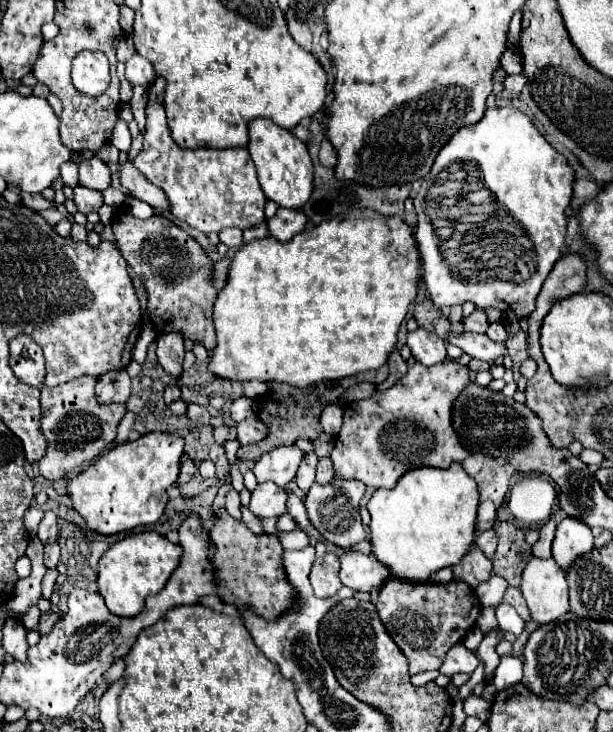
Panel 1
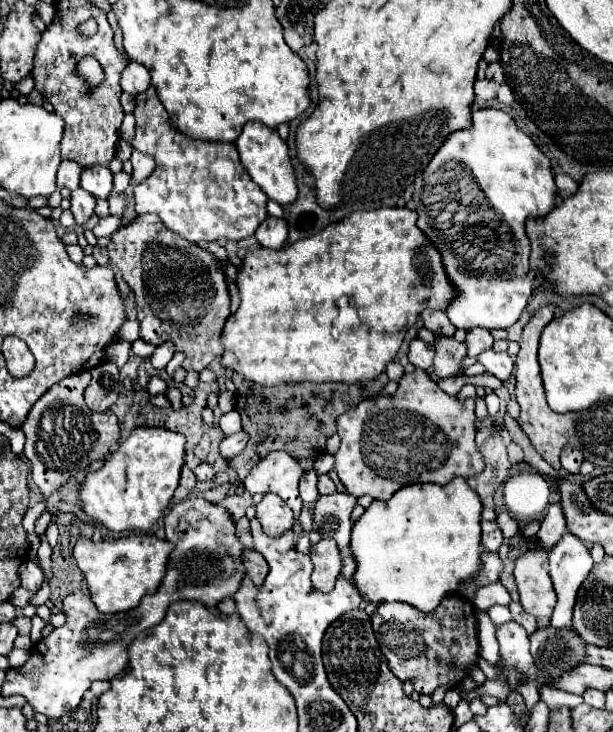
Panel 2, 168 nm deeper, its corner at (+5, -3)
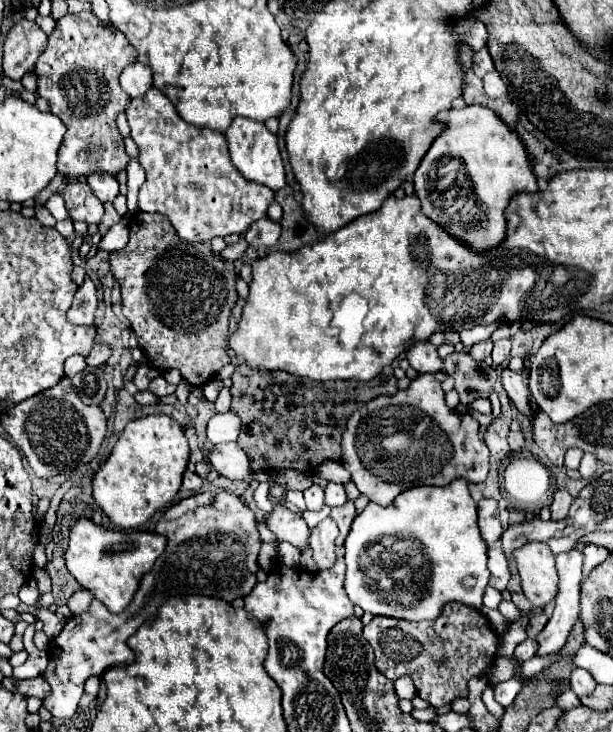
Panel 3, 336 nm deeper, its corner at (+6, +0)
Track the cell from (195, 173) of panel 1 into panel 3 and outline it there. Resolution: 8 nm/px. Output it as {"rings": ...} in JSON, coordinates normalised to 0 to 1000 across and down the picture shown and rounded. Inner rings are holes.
{"rings":[[[245,120],[238,131],[219,134],[206,148],[206,158],[215,178],[215,191],[228,205],[225,221],[238,235],[238,249],[228,254],[225,270],[232,290],[268,292],[287,311],[287,320],[303,331],[339,331],[352,322],[365,325],[372,320],[398,320],[411,303],[434,298],[434,287],[447,276],[447,262],[437,254],[421,254],[401,246],[378,227],[365,183],[300,167],[274,131],[258,120]]]}

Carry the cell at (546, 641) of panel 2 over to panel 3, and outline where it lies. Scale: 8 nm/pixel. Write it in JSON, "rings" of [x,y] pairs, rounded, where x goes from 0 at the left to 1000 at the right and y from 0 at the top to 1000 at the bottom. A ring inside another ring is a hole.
{"rings":[[[858,872],[855,877],[848,877],[845,883],[842,883],[842,888],[838,888],[838,899],[845,902],[845,904],[855,904],[855,902],[865,902],[868,896],[871,896],[871,888],[874,888],[874,877],[871,874],[865,874],[865,872]]]}

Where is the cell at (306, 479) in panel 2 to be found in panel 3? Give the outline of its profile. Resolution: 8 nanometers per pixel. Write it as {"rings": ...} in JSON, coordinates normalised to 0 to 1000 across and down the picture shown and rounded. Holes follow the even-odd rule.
{"rings":[[[506,664],[499,672],[496,672],[496,683],[499,683],[499,694],[502,697],[522,697],[529,691],[529,672],[522,664]]]}

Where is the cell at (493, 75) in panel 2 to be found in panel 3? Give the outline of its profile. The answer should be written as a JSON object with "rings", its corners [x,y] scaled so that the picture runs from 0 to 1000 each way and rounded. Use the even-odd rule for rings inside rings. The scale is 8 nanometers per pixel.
{"rings":[[[786,66],[786,68],[780,68],[780,71],[773,74],[773,79],[770,79],[770,96],[773,96],[773,101],[783,104],[783,107],[786,107],[793,98],[806,96],[806,85],[803,85],[803,79],[799,79],[799,74],[796,74],[793,66]]]}

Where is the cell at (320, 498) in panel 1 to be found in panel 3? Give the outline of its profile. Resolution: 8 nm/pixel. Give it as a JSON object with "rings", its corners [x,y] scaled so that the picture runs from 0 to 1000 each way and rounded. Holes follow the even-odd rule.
{"rings":[[[568,683],[568,686],[564,686],[564,691],[542,694],[538,708],[545,708],[545,713],[548,713],[548,716],[551,716],[551,721],[555,721],[555,732],[548,735],[548,746],[555,746],[555,749],[558,749],[558,743],[561,743],[561,738],[564,738],[568,727],[571,727],[571,719],[574,719],[574,713],[577,713],[577,708],[581,708],[577,686],[574,686],[574,683]]]}

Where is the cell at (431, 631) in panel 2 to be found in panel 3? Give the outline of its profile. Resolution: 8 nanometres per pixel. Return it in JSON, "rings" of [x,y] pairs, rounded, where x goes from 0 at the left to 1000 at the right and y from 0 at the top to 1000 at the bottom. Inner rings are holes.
{"rings":[[[747,822],[728,825],[715,847],[692,852],[669,852],[646,844],[610,844],[594,858],[594,872],[610,888],[610,907],[617,918],[623,918],[633,929],[669,923],[682,951],[711,967],[737,962],[747,954],[760,954],[763,929],[773,923],[790,923],[806,907],[812,888],[812,866],[806,858],[799,858],[796,844],[783,833]],[[672,855],[685,855],[685,863]],[[675,863],[682,863],[688,872]]]}

